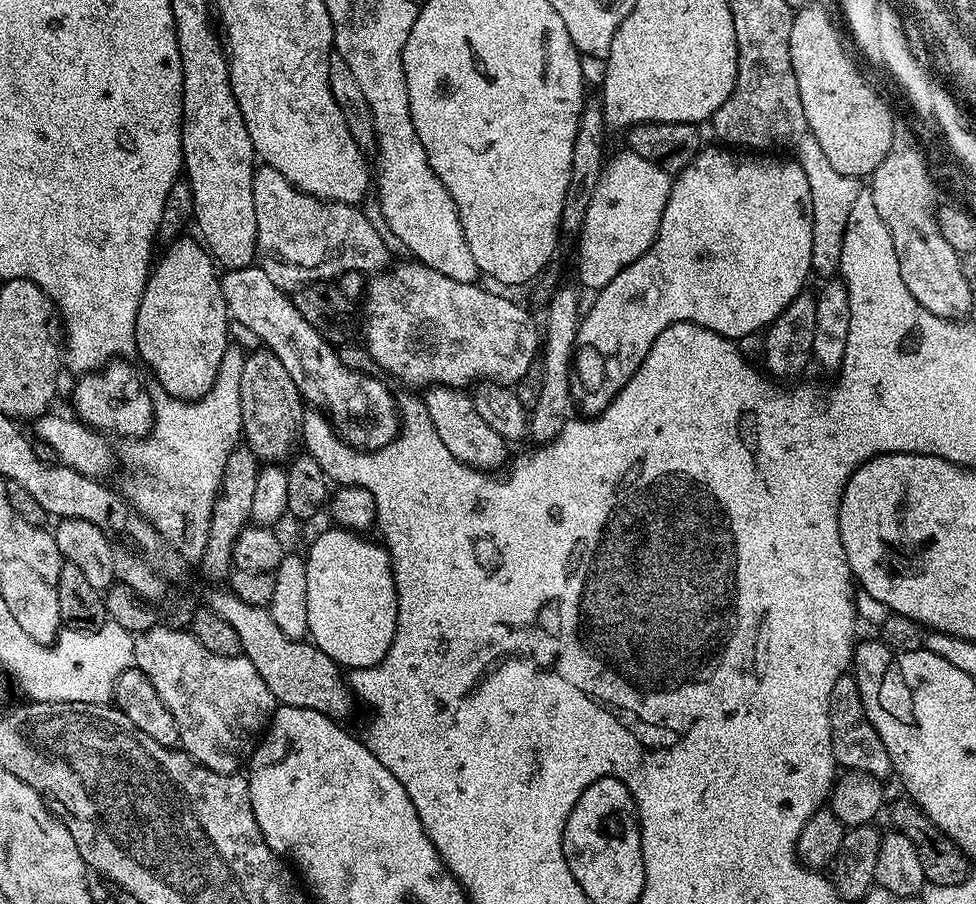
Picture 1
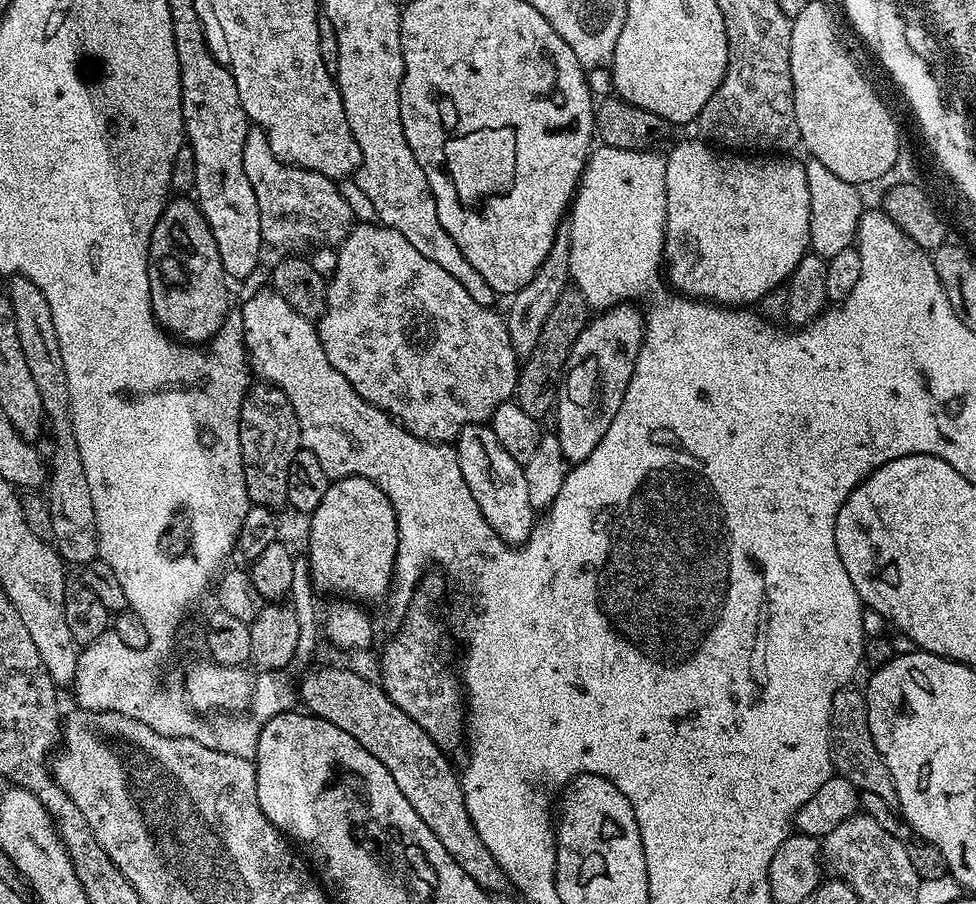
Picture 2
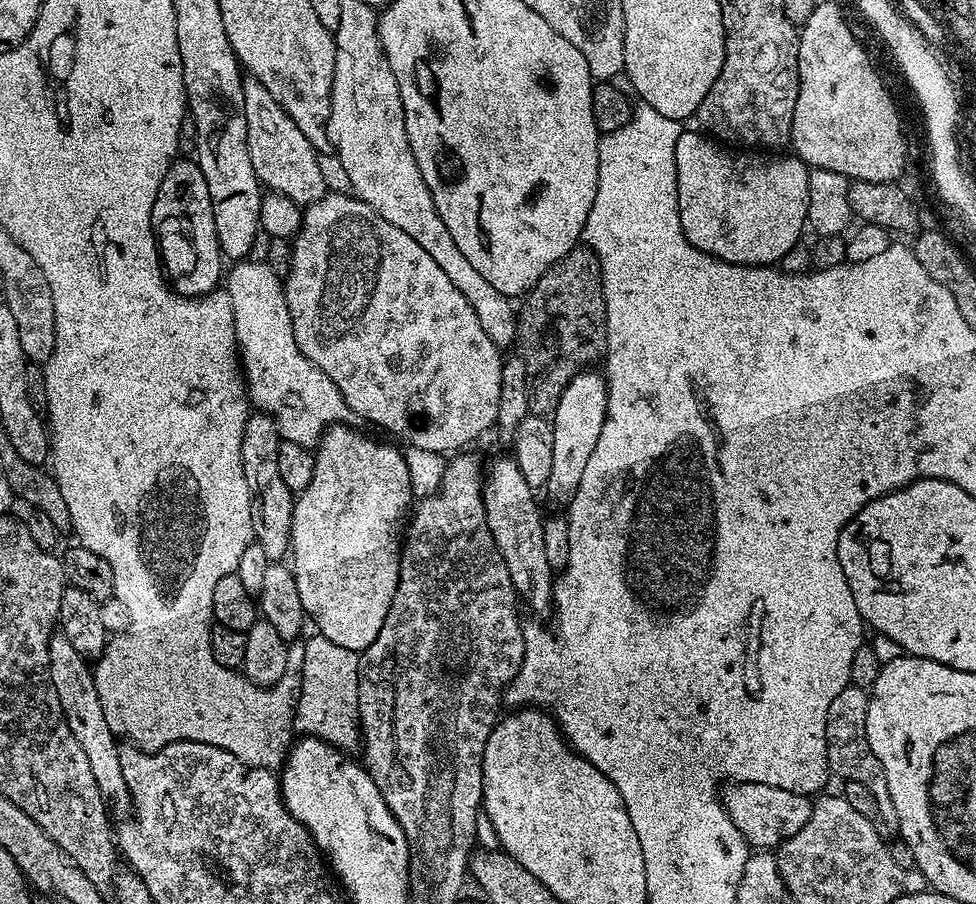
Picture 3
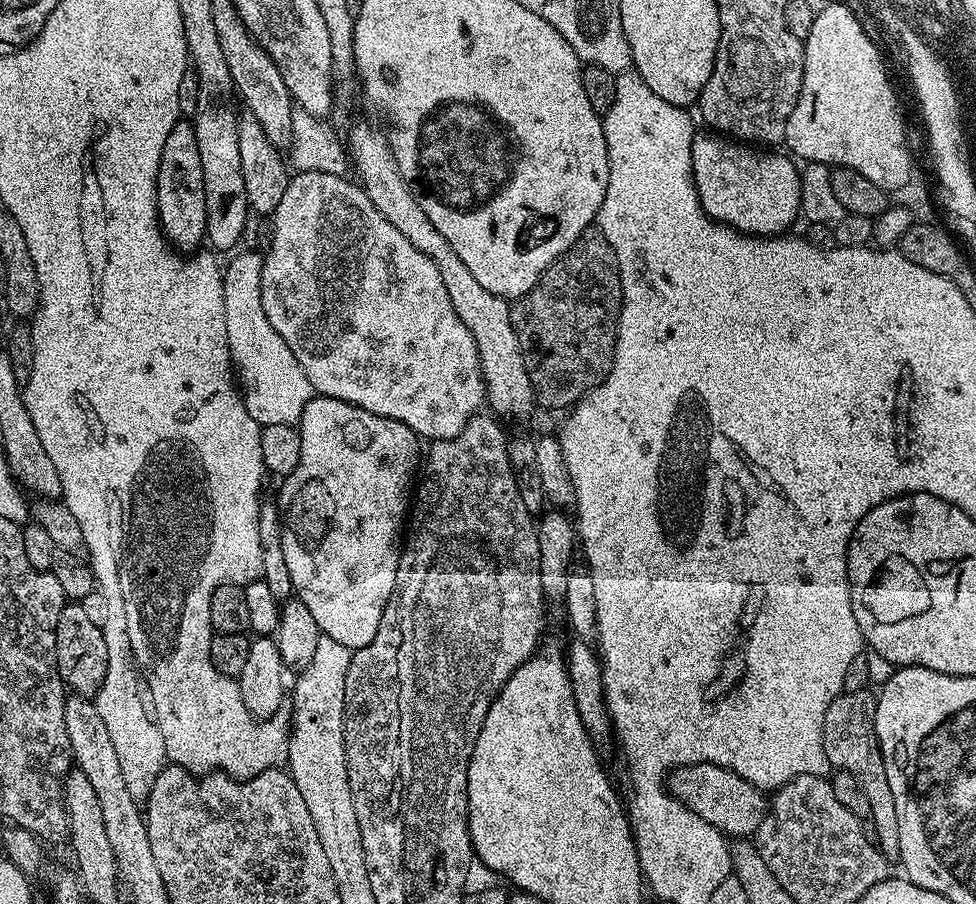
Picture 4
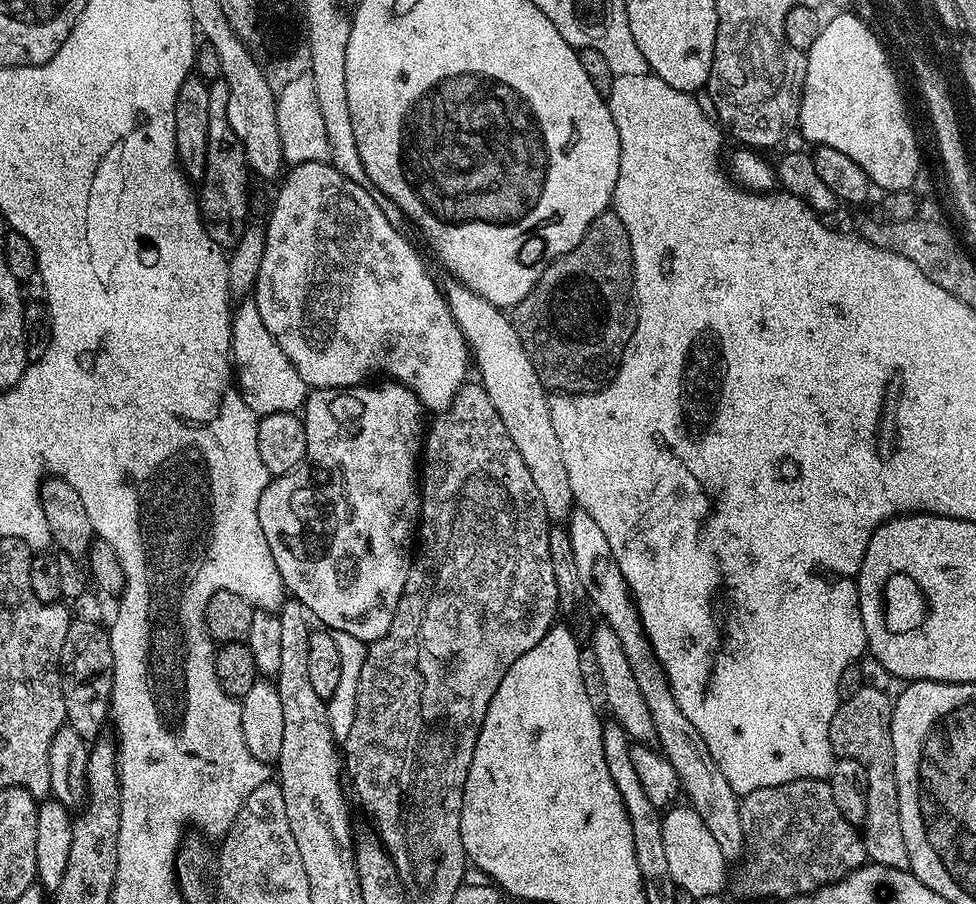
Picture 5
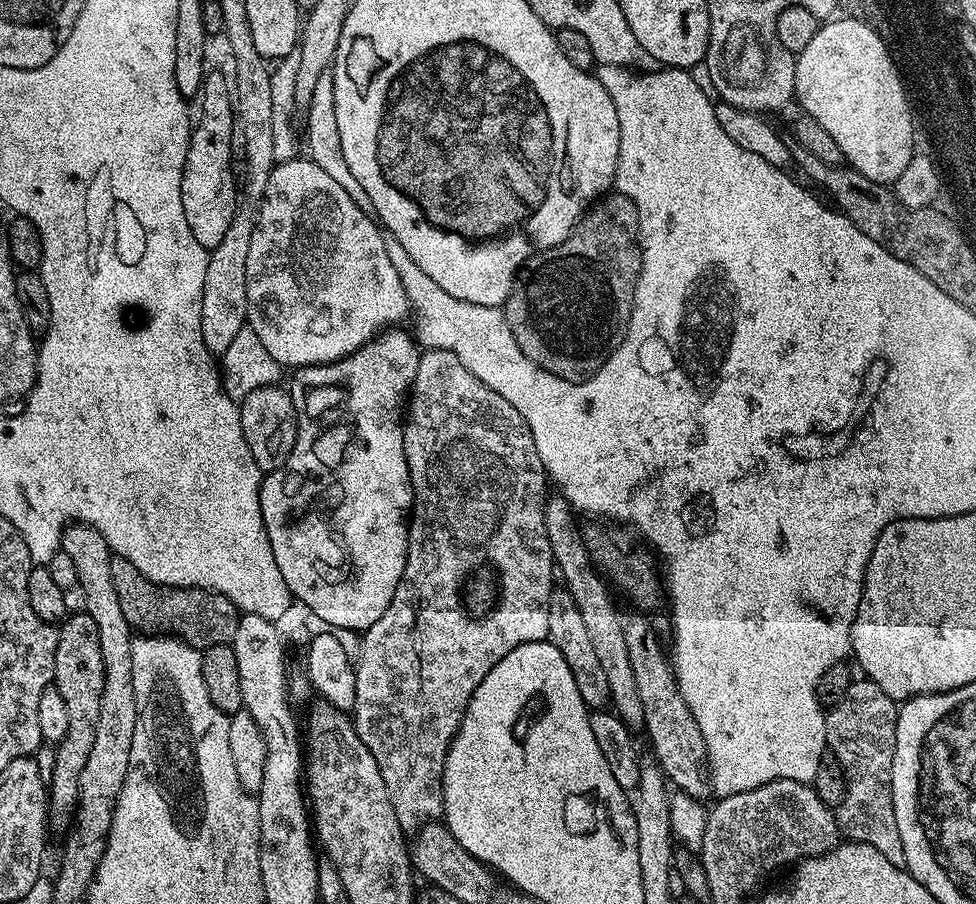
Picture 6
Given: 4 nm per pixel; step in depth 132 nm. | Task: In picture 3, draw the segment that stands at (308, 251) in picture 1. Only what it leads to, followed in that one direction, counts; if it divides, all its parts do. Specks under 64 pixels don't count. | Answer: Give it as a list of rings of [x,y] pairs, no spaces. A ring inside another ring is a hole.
[[[251,78],[245,79],[244,82],[244,101],[246,102],[246,150],[250,150],[250,166],[254,166],[254,174],[260,179],[261,185],[268,192],[277,192],[286,198],[290,198],[296,204],[307,206],[318,202],[328,192],[326,182],[322,182],[322,170],[318,166],[320,156],[318,150],[298,130],[296,123],[286,114],[286,110],[262,86],[262,82]]]

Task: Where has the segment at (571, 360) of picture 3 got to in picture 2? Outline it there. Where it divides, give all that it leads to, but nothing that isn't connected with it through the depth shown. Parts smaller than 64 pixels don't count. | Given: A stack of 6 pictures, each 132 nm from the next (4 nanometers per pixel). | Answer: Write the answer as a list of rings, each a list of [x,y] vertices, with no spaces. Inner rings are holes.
[[[575,286],[565,288],[558,302],[554,302],[554,310],[550,310],[550,318],[546,318],[546,326],[542,326],[538,346],[534,346],[529,356],[523,357],[518,368],[514,400],[522,406],[522,410],[526,410],[526,414],[543,418],[547,412],[549,415],[553,411],[564,373],[570,363],[574,342],[589,322],[590,305],[586,302],[586,298]]]

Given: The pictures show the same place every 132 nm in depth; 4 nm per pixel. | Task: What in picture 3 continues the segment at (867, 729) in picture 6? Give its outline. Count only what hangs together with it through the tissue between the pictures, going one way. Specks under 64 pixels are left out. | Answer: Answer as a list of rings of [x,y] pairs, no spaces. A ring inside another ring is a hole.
[[[849,686],[830,700],[830,710],[826,714],[826,754],[828,766],[833,777],[841,776],[841,781],[860,782],[869,790],[878,804],[879,823],[890,830],[896,828],[894,802],[890,802],[890,786],[886,786],[886,774],[882,762],[870,750],[870,738],[866,738],[866,710],[869,693],[863,688]]]

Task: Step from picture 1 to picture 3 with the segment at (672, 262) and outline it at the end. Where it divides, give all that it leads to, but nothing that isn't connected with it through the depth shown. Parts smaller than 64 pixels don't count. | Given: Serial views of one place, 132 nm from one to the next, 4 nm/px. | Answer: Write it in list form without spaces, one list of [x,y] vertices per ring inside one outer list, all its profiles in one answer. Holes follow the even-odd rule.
[[[681,131],[674,162],[678,170],[678,218],[686,238],[706,254],[731,264],[776,266],[800,240],[808,222],[807,164],[795,154],[757,154],[752,150],[733,150],[703,131]],[[596,370],[578,373],[566,386],[566,390],[562,390],[562,398],[558,398],[558,406],[550,417],[554,430],[554,459],[546,495],[557,500],[561,506],[571,504],[574,494],[578,494],[578,488],[582,486],[582,474],[586,471],[586,464],[590,462],[590,454],[596,452],[598,438],[606,422],[610,384],[601,373],[600,376]]]

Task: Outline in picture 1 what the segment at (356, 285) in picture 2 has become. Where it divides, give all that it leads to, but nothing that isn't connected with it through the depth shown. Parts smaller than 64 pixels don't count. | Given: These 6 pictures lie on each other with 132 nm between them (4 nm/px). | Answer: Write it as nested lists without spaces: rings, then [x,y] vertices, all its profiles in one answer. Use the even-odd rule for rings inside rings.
[[[408,262],[412,264],[400,264],[389,267],[387,270],[373,275],[367,281],[363,292],[362,304],[364,304],[364,324],[362,320],[362,332],[364,328],[364,344],[368,347],[368,356],[381,368],[381,373],[389,372],[396,380],[401,380],[404,384],[413,384],[414,387],[420,388],[416,390],[424,390],[429,386],[443,386],[446,388],[467,389],[469,386],[475,385],[477,382],[492,380],[496,384],[506,384],[515,386],[520,383],[523,376],[529,375],[533,371],[532,363],[537,363],[538,353],[542,348],[542,332],[532,321],[532,316],[520,304],[515,304],[512,300],[507,300],[504,296],[499,296],[496,292],[487,292],[486,289],[480,288],[479,283],[467,284],[466,282],[458,282],[454,278],[450,278],[446,274],[438,274],[438,270],[434,270],[430,266],[419,262]]]

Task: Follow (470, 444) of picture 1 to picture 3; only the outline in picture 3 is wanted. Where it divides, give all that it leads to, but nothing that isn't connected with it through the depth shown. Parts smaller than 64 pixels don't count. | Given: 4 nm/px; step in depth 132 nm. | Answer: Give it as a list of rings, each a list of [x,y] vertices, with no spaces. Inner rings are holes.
[[[515,459],[496,460],[486,468],[486,479],[484,481],[484,509],[488,522],[488,533],[492,535],[492,541],[502,554],[506,562],[506,570],[510,570],[510,582],[516,587],[516,593],[528,603],[528,608],[536,616],[551,617],[554,612],[552,603],[552,590],[554,587],[554,570],[550,562],[546,562],[546,545],[542,539],[544,533],[545,517],[540,516],[540,508],[536,505],[537,493],[522,478],[522,470],[518,470]]]

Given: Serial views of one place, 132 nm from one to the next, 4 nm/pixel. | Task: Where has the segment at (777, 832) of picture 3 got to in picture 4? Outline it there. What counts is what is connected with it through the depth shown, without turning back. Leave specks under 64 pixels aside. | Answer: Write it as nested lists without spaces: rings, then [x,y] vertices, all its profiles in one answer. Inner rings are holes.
[[[687,764],[674,768],[666,777],[666,787],[674,799],[692,811],[695,819],[710,822],[710,826],[728,838],[755,837],[770,807],[769,797],[761,789],[746,782],[746,778],[713,764]]]

